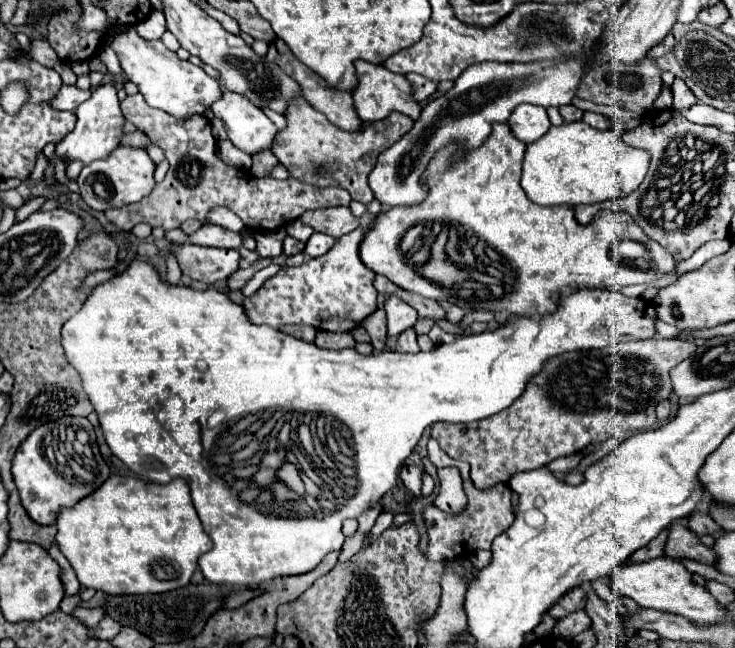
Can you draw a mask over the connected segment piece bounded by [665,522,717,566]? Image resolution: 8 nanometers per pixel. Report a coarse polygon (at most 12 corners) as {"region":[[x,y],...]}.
{"region":[[683,522],[671,524],[665,554],[709,566],[717,554]]}

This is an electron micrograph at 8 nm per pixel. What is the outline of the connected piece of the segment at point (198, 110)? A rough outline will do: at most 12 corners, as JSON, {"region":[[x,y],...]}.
{"region":[[133,26],[111,34],[147,104],[189,120],[223,94],[215,78]]}

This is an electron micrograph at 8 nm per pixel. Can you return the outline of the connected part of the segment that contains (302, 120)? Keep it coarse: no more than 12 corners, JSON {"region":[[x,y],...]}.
{"region":[[305,98],[273,154],[301,182],[369,204],[377,156],[413,128],[393,112],[345,132]]}

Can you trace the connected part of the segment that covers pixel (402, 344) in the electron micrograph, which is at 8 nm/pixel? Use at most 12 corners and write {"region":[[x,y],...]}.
{"region":[[413,328],[399,334],[397,352],[419,352]]}

